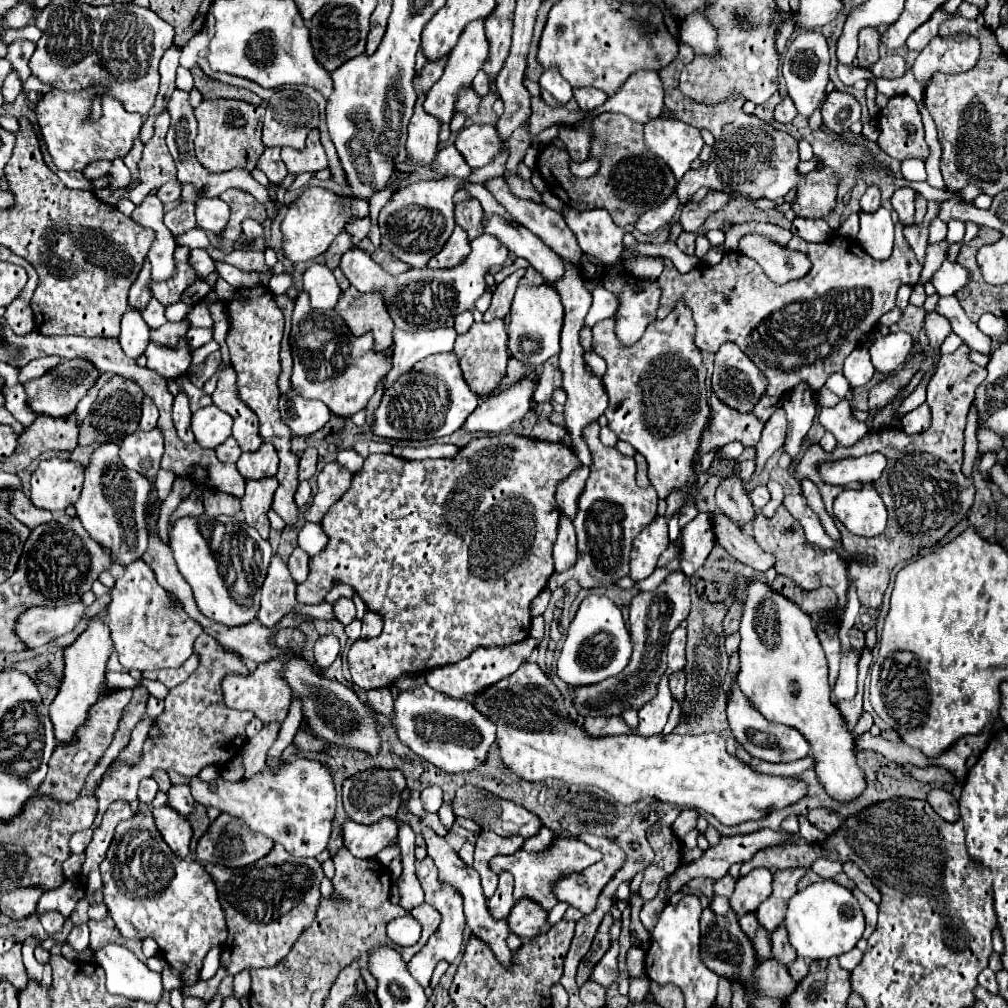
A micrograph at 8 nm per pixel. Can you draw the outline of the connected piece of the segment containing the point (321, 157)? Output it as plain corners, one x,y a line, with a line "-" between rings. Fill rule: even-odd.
309,130
307,136
307,146
303,152
291,150
291,148
283,148
281,150
281,160
287,166
289,174
303,174
303,172
317,172
327,168
327,156
323,152
323,146
319,142
319,130

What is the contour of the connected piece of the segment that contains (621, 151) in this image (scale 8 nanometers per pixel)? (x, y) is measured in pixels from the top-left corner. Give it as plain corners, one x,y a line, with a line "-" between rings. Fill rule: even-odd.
605,112
605,114
599,114
595,120
593,120
593,130
595,130
595,136
591,141
592,159
597,158
601,162
601,170
587,178
587,180
579,180
579,178
573,178
573,174
569,172
569,160
567,160
567,154
563,150
557,150
553,144
547,144
541,148
539,152
539,158
537,158
537,168
539,172
543,174
545,182
551,186
551,192
563,200
565,204
571,202
571,206
575,206
577,210
593,210
593,208
605,208
613,222
617,226
627,226
627,224
633,224
637,222
637,218
645,212
645,210
651,210
653,206
659,206
661,202
665,202
665,198
669,198
669,194
673,194
675,190
675,184
677,180
673,178
673,172
669,172
669,166
657,158
657,154
653,154
651,150
647,150
645,146
645,140
643,140
643,126
629,120
627,116
623,114
611,114
611,112

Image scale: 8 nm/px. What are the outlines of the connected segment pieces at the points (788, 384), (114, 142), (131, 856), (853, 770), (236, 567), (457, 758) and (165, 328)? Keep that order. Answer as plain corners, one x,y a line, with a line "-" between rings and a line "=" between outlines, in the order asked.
897,224
895,228
895,248
889,260
875,260
851,238
835,236
827,242
805,242
799,236
793,236
787,244
791,250
803,250
809,260
813,262
811,272
795,282
777,286
771,282
761,266
753,262
751,258
743,256
741,252
725,252
723,260
717,266
697,266
687,274
677,272
677,268
665,260
665,270
659,276
659,284
663,290
657,320
665,318
677,302
685,302
685,306
691,308
693,320
695,320
695,344
699,350
717,352
721,344
733,342
737,344
753,364
761,372
765,372
769,380
767,394
769,396
785,396
789,390
793,390
797,384
805,382
811,386
813,392
821,390
825,380
833,372
841,372
843,360
859,346
861,338
865,334
871,334
879,322
879,318
895,308
895,294
903,284
917,284
921,276
921,264
915,258
913,250
903,238
903,226
=
91,86
81,92
63,92
63,90
49,90
39,98
35,104
35,116
41,130
41,138
47,146
47,152
53,158
53,164
59,170
83,170
89,162
95,160
115,160
129,154
133,148
133,140
139,136
143,126
141,114
127,112
121,102
113,96
99,92
101,96
101,118
91,120
89,106
93,102
93,92
105,90
103,86
=
139,812
133,818
119,822
119,826
115,828
115,836
107,850
107,858
101,864
101,878
103,878
103,898
109,908
109,916
113,918
121,936
137,940
153,938
159,944
161,954
167,954
165,958
167,964
181,974
181,982
185,986
199,982
199,972
205,954
213,946
223,944
227,938
223,908
217,898
215,882
207,874
207,870
193,860
177,858
157,832
151,814
=
749,582
741,590
735,592
737,598
743,596
743,618
741,618
741,670
737,674
737,686
743,690
751,706
761,712
767,720
775,724
785,724
795,728
803,734
803,738
809,742
811,758
815,762
815,774
819,782
823,784
825,792
839,804
847,804
857,800
863,790
867,788
865,774
857,766
855,750
853,750
853,736
851,730
845,724
845,718
841,716
835,702
831,702
831,688
827,682
827,660
825,652
819,644
819,638
813,630
811,616
805,614
797,604
787,600
785,596
773,592
767,584
761,582
=
207,514
187,516
175,522
169,546
175,554
181,576
193,590
197,608
207,618
227,628
253,622
259,610
259,584
255,582
265,580
271,556
275,554
271,544
263,540
257,530
227,516
221,516
221,524
=
427,684
413,686
413,692
405,690
395,700
393,718
397,736
419,758
445,772
471,772
481,766
495,742
495,726
481,714
471,702
455,700
441,692
435,692
=
185,320
171,323
166,322
161,328
151,330
150,340
168,347
175,347
190,328

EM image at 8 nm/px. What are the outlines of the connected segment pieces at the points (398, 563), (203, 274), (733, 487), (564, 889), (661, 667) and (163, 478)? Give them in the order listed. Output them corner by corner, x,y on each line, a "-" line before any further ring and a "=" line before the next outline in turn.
497,434
497,436
475,438
471,440
471,454
467,454
467,460
461,460
461,458
403,460
391,454
369,456
363,462
363,468
357,474
353,474
351,488
323,516
321,526
329,538
329,544
325,546
323,552
319,552
317,556
311,556
309,578
297,584
297,590
295,590
299,604
321,604
327,592
331,590
333,582
343,582
357,592
357,596
365,602
365,606
371,612
377,612
383,618
385,626
379,636
371,640
357,640
347,652
353,684
363,692
373,688
377,690
389,688
403,674
425,674
437,666
457,664
479,646
507,646
507,644
525,640
531,628
531,614
529,614
531,602
545,588
549,576
555,572
553,556
551,556
553,542
557,536
557,524
559,524
559,506
555,502
555,490
557,490
557,484
579,466
581,466
579,458
573,454
573,450
565,442
531,440
519,434
=
191,250
189,262
195,268
199,278
207,278
211,272
215,272
215,262
211,260
211,256
205,250
=
735,478
725,480
719,488
717,488
717,508
727,516
733,518
733,522
737,522
740,528
749,528
750,523
755,516
753,504
747,496
747,492
743,490
743,484
737,482
=
583,834
583,840
603,852
603,860
593,864
591,868
585,868
583,872
573,873
557,882
555,894
561,902
567,902
569,906
581,910
583,914
591,914
597,906
597,898
601,890
607,886
607,882
621,870
625,862
625,852
611,842
609,838
597,838
591,834
=
679,570
671,572
667,580
663,580
657,590
653,592
639,592
629,606
629,620
631,620
631,640
633,640
633,656
629,666
617,674
615,678
603,680
599,684
591,686
579,686
575,688
573,696
573,706
577,712
587,718
587,716
621,716
623,710
635,708
639,710
643,704
651,702
657,694
657,686
661,676
667,672
667,654
665,646
669,640
669,634
681,624
690,612
690,580
681,574
=
159,470
157,472
157,478
155,478
155,488
157,488
157,492
159,494
169,494
169,490
171,490
171,484
173,484
173,478
175,478
175,474
171,472
171,470

